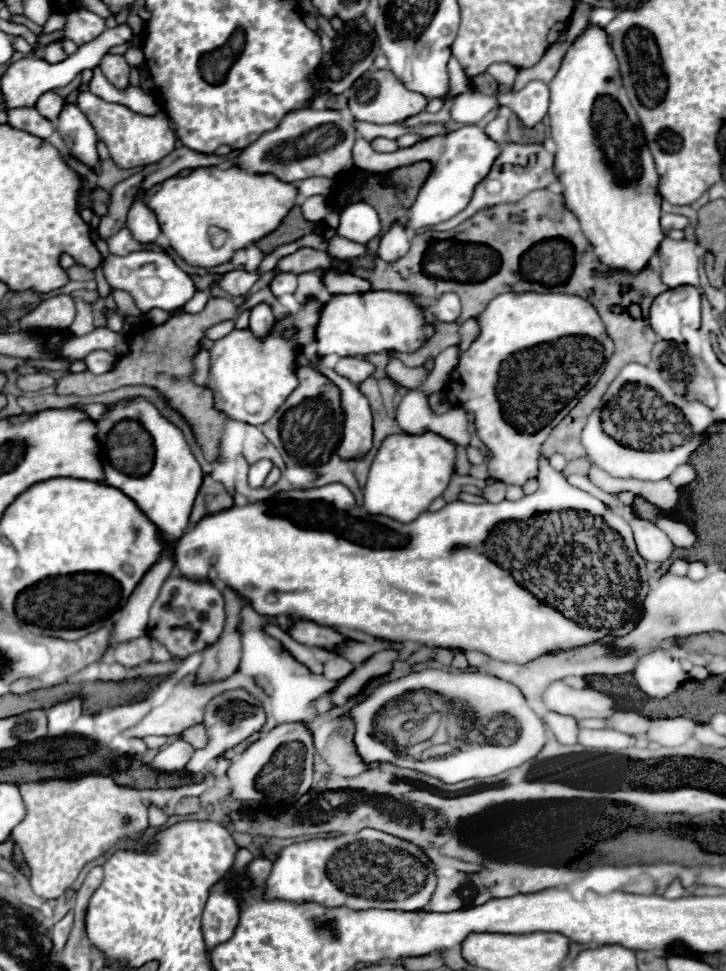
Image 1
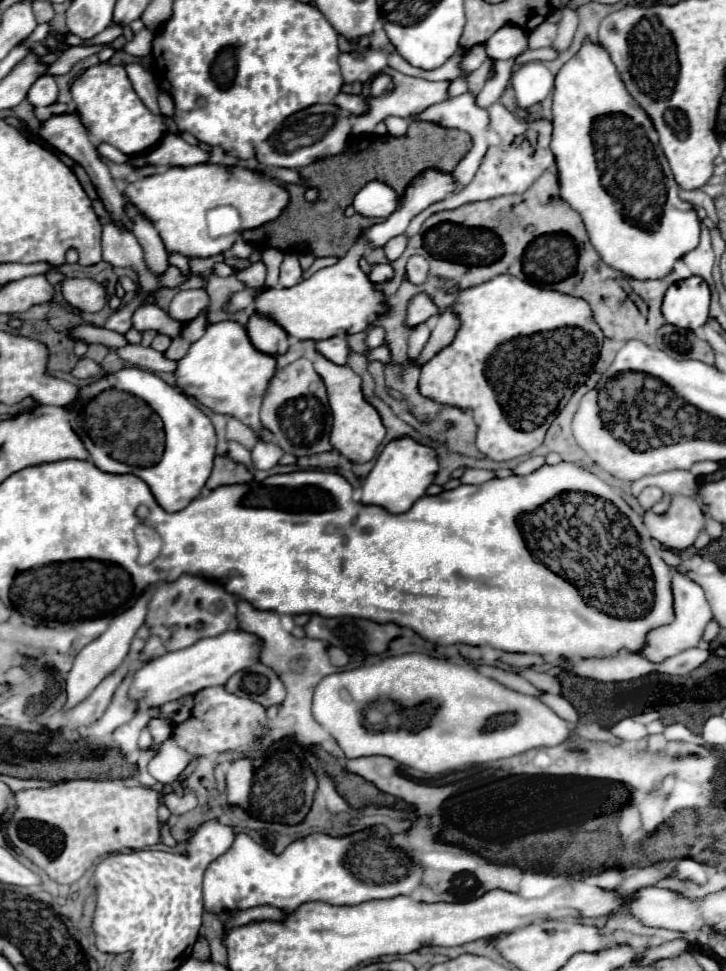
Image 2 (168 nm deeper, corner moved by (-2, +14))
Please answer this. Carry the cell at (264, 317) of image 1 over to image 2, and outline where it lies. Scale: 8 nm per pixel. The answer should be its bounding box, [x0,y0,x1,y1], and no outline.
[246,312,288,356]

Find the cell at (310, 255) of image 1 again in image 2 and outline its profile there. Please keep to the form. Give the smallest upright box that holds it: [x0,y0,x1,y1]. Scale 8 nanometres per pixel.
[236,262,266,288]

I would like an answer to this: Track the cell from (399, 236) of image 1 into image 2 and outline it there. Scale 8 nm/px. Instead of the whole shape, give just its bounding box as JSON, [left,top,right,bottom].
[384,234,408,260]

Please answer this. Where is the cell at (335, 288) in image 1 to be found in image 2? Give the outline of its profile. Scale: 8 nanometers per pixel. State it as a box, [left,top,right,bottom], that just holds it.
[370,264,394,284]

